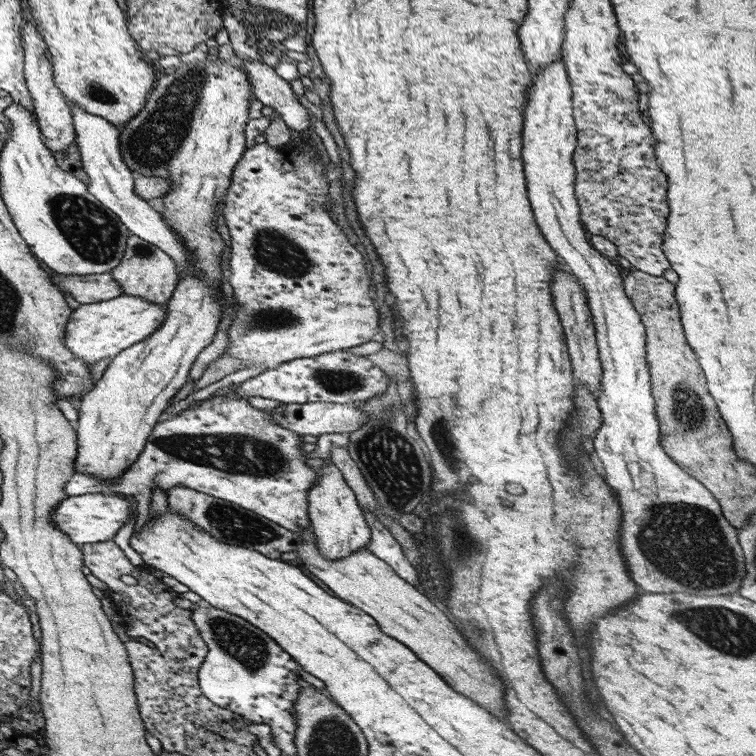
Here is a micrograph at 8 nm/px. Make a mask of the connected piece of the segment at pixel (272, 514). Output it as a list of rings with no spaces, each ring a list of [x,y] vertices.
[[[215,394],[211,399],[201,400],[199,404],[188,406],[175,416],[164,417],[155,423],[142,452],[126,472],[123,472],[119,480],[105,482],[87,474],[74,472],[63,485],[63,492],[67,497],[101,492],[132,495],[137,501],[137,514],[131,535],[137,533],[149,518],[151,489],[159,487],[167,492],[167,489],[175,485],[191,487],[195,491],[220,498],[256,516],[266,518],[291,532],[299,532],[301,527],[310,524],[305,498],[307,498],[307,490],[315,484],[317,478],[317,468],[307,462],[309,456],[305,454],[305,450],[311,451],[311,447],[304,445],[301,437],[273,423],[266,412],[249,406],[246,400],[221,398]]]

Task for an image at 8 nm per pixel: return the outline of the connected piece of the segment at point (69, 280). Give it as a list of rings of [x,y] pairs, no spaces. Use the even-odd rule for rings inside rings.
[[[52,272],[49,279],[59,287],[61,293],[67,292],[67,297],[71,296],[81,305],[111,300],[121,295],[119,283],[109,272],[81,276],[63,276]]]

